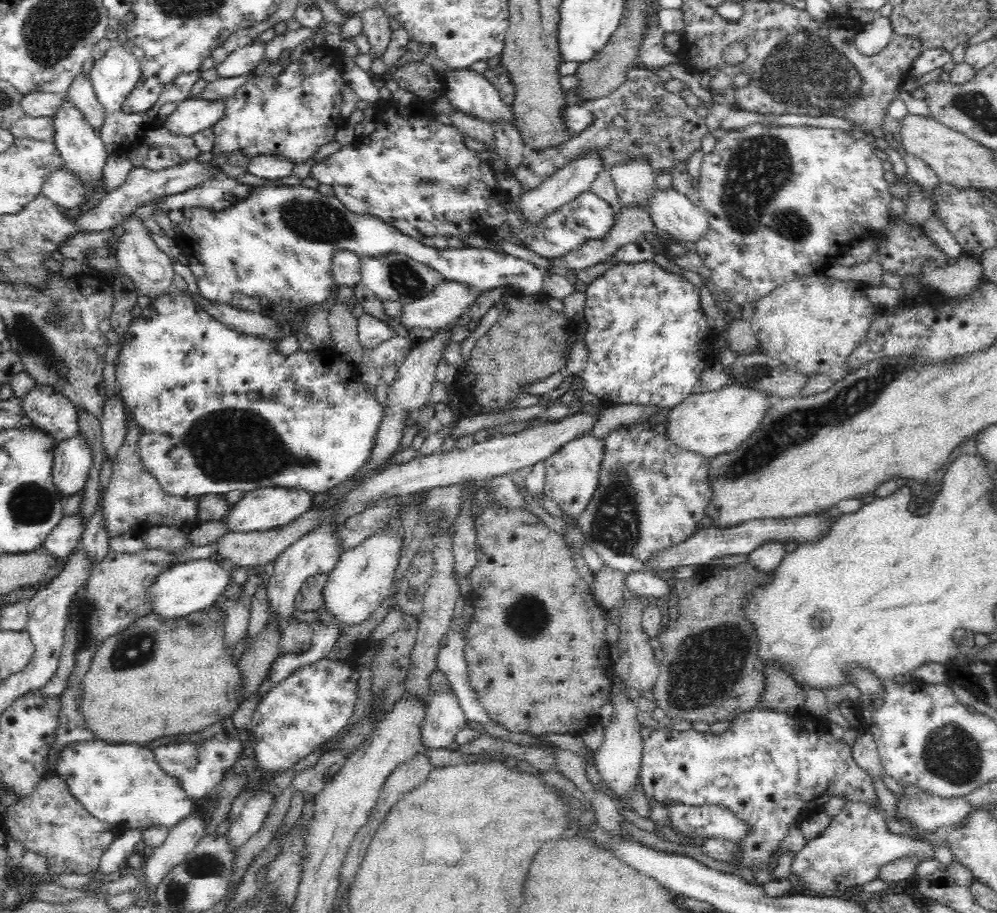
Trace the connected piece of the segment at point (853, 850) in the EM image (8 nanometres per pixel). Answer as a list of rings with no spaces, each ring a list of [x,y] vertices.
[[[880,799],[870,802],[846,800],[840,812],[830,818],[828,828],[795,854],[791,870],[792,874],[798,876],[798,890],[802,893],[842,897],[846,890],[876,880],[883,866],[901,856],[918,853],[924,860],[935,858],[933,846],[925,840],[890,832],[886,817]]]

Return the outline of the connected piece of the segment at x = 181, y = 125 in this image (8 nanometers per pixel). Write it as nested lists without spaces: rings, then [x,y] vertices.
[[[192,95],[177,103],[177,108],[163,120],[162,127],[176,136],[192,136],[212,127],[225,111],[225,99],[208,101]]]

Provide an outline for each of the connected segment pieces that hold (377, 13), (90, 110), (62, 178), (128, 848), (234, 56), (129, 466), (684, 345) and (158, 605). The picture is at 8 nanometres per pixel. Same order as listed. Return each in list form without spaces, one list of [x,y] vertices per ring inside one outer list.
[[[379,5],[366,7],[356,15],[362,19],[362,33],[368,37],[371,46],[369,55],[382,59],[381,54],[386,50],[393,32],[390,26],[392,19]]]
[[[83,71],[76,73],[68,87],[66,96],[86,115],[86,119],[94,126],[99,136],[99,128],[103,123],[103,106],[94,92],[90,77],[86,76]]]
[[[66,168],[52,172],[46,178],[46,182],[42,186],[42,195],[50,197],[50,200],[60,206],[62,210],[82,208],[88,204],[88,196],[83,184],[74,172],[68,173]]]
[[[142,829],[126,830],[122,835],[116,836],[114,843],[104,852],[99,870],[102,874],[118,874],[122,868],[127,867],[127,859],[133,854],[138,842],[142,841]]]
[[[253,41],[244,48],[233,50],[224,60],[215,64],[217,75],[232,78],[251,71],[265,56],[265,46],[264,42]]]
[[[134,419],[127,424],[127,433],[121,447],[115,452],[112,463],[112,476],[109,478],[105,496],[108,536],[133,535],[141,537],[152,526],[172,526],[176,530],[186,530],[198,523],[199,503],[203,495],[173,497],[160,486],[158,479],[144,467],[140,457],[140,436],[142,425]]]
[[[654,261],[635,263],[634,265],[622,263],[615,268],[606,270],[602,276],[598,276],[594,282],[582,287],[586,294],[584,306],[584,320],[588,326],[585,334],[584,345],[588,351],[588,362],[586,367],[579,373],[582,384],[586,391],[600,400],[603,406],[614,406],[617,404],[637,404],[642,406],[655,406],[656,408],[672,408],[680,404],[685,398],[692,395],[696,383],[700,380],[703,371],[715,361],[713,341],[715,336],[706,322],[706,317],[700,307],[700,290],[691,284],[684,276],[670,273],[658,266]]]
[[[208,557],[178,563],[168,571],[162,572],[154,582],[150,590],[152,611],[166,619],[174,619],[217,606],[222,599],[222,592],[228,588],[230,582],[232,582],[232,572],[224,568],[218,560],[210,560]]]

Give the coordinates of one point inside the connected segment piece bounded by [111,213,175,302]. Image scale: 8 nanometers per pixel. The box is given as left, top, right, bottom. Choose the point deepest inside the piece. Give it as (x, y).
(150, 269)

